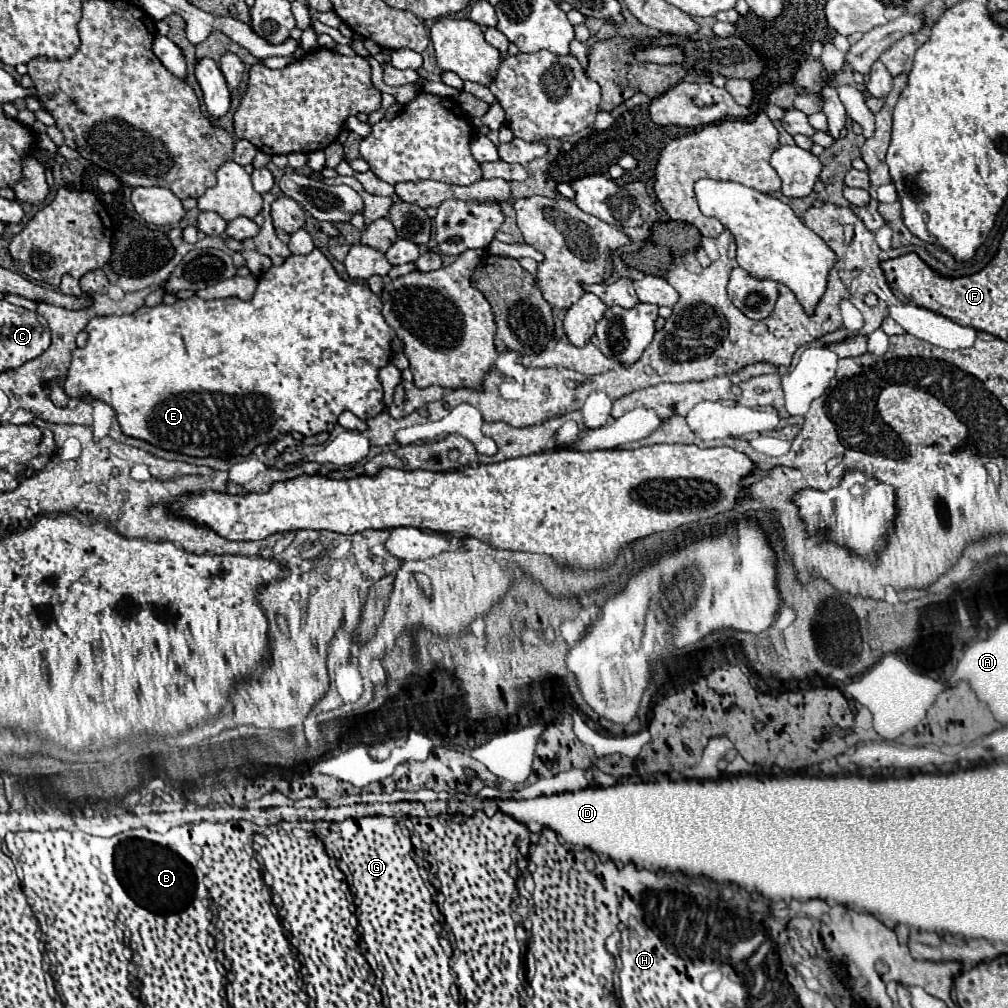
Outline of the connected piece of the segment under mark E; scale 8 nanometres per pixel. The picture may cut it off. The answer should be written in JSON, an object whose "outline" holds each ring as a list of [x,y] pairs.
{"outline":[[[314,248],[306,256],[288,256],[282,266],[268,268],[258,278],[258,288],[252,296],[252,300],[240,300],[240,298],[222,298],[222,300],[202,300],[198,296],[192,296],[188,300],[176,300],[170,306],[158,304],[154,308],[142,306],[134,314],[124,316],[96,316],[90,318],[86,324],[88,332],[88,344],[80,350],[74,350],[72,362],[68,368],[68,374],[64,378],[64,392],[70,398],[94,398],[100,402],[106,402],[114,408],[118,424],[126,436],[140,438],[148,444],[154,444],[162,450],[196,456],[196,458],[208,458],[216,456],[222,460],[238,458],[238,456],[250,456],[252,450],[260,444],[274,442],[280,434],[288,432],[300,432],[304,436],[314,436],[320,432],[332,432],[336,426],[338,416],[344,410],[350,410],[362,420],[374,418],[384,410],[382,404],[382,384],[378,380],[378,370],[388,364],[390,360],[390,340],[396,336],[394,330],[384,322],[382,318],[382,302],[380,298],[364,284],[350,282],[338,276],[330,260]]]}

